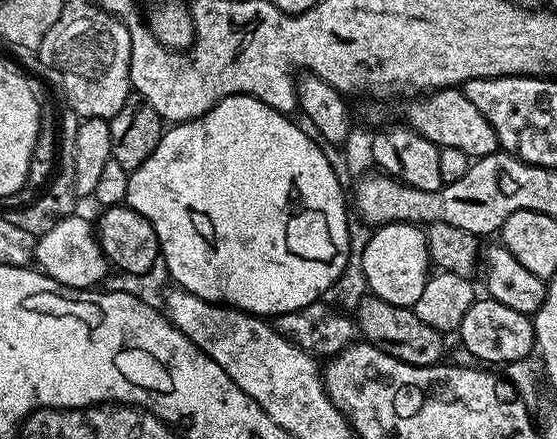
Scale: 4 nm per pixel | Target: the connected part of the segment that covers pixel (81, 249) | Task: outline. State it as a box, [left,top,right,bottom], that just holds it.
[35,215,111,289]

